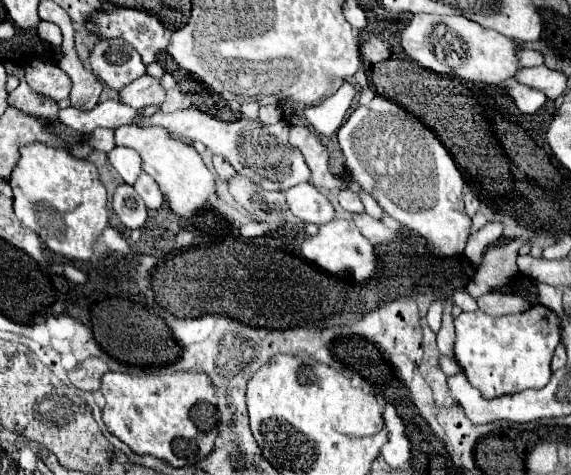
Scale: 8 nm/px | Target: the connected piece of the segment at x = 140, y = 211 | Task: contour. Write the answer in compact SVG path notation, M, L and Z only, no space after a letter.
M129 184L117 186L113 194L113 212L119 216L119 220L129 230L141 228L147 220L147 206L143 204L141 196Z

